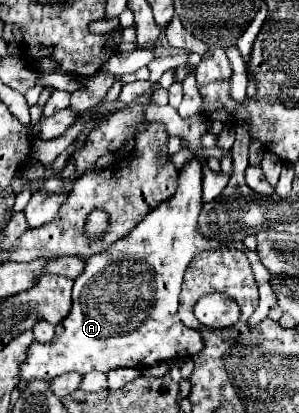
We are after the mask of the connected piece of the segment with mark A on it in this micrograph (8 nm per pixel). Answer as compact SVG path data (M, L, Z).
M197 158L189 160L179 170L177 190L167 202L159 204L151 214L139 222L131 234L111 244L107 250L91 256L83 274L73 286L73 308L67 320L55 328L55 340L49 344L33 342L27 348L27 358L19 366L19 380L51 380L65 372L109 372L115 368L143 368L165 360L183 360L197 354L203 348L203 338L197 330L187 328L178 316L179 295L185 268L191 258L203 250L209 250L215 240L205 240L197 232L197 218L201 212L201 182L203 166Z

